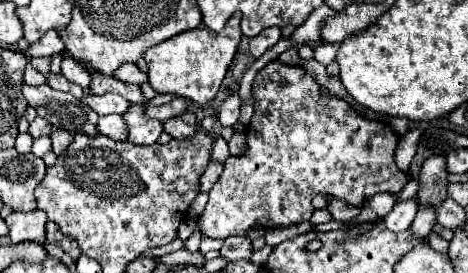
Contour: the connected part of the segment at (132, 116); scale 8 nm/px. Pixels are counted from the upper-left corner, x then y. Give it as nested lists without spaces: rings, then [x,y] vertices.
[[[142,104],[130,106],[130,110],[124,114],[124,120],[128,124],[128,140],[132,144],[156,144],[164,130],[162,122],[146,116]]]

